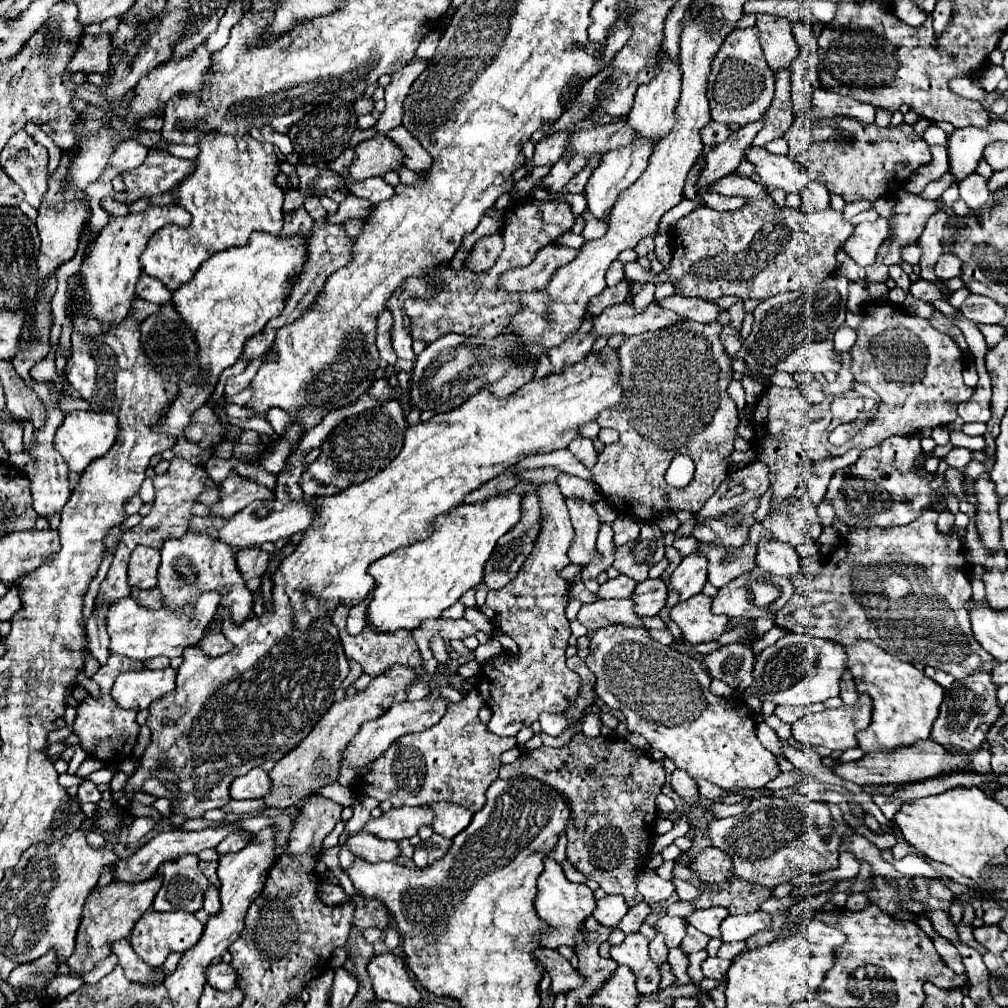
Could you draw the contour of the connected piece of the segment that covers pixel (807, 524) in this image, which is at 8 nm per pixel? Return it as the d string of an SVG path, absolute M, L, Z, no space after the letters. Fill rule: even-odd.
M809 497L779 505L763 519L763 527L767 527L777 541L793 547L815 541L821 535L817 507L809 501Z

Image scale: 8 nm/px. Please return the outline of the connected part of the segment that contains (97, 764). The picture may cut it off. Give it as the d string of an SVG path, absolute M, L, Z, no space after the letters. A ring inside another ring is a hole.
M88 756L80 766L80 778L84 779L92 772L97 771L103 767L105 767L105 763L103 763L103 761L99 761L94 757Z

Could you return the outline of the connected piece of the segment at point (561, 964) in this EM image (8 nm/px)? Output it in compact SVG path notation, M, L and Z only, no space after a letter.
M539 947L535 951L535 957L551 977L551 997L557 997L561 993L573 991L573 989L577 989L577 987L581 987L585 983L585 979L571 965L571 961L565 959L559 951Z

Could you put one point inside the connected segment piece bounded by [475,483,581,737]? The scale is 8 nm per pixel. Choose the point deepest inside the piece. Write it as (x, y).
(517, 687)

